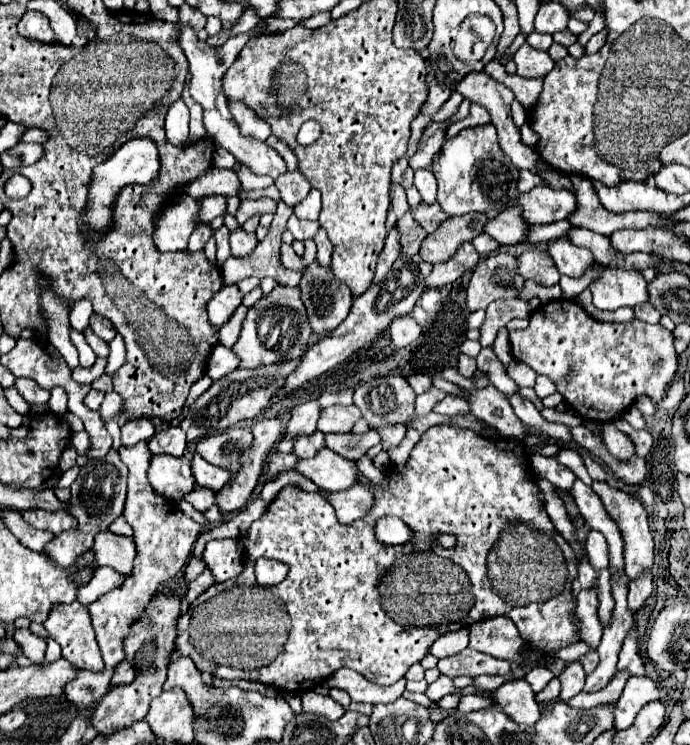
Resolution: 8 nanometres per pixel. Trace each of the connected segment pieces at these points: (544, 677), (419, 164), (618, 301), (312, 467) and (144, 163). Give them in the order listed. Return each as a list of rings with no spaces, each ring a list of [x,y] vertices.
[[[538,666],[538,668],[534,668],[532,672],[528,672],[524,680],[528,680],[528,684],[532,686],[534,694],[538,694],[540,690],[544,690],[544,686],[546,686],[546,684],[548,684],[552,678],[554,678],[554,674],[552,674],[548,668]]]
[[[432,122],[424,128],[424,134],[418,142],[418,150],[416,154],[410,158],[410,166],[414,170],[418,168],[430,168],[432,166],[432,158],[440,152],[440,146],[444,144],[444,130],[446,130],[446,122]]]
[[[604,268],[602,278],[592,282],[590,290],[594,296],[594,306],[600,310],[614,312],[620,306],[638,306],[648,300],[648,282],[636,270],[612,270]]]
[[[322,448],[310,460],[298,460],[294,470],[312,480],[320,490],[328,492],[346,490],[348,486],[354,486],[360,474],[352,460],[346,460],[328,448]]]
[[[134,138],[128,144],[120,146],[106,162],[98,164],[92,170],[92,180],[88,186],[88,200],[86,200],[86,208],[82,212],[80,218],[80,234],[86,238],[94,238],[94,236],[104,236],[108,230],[112,230],[114,226],[114,216],[112,216],[112,204],[118,198],[118,192],[122,190],[122,186],[126,184],[148,184],[154,180],[154,176],[158,174],[158,150],[156,144],[150,138]]]

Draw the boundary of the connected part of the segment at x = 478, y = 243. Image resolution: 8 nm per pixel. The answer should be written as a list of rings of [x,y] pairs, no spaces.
[[[478,234],[472,240],[472,244],[474,244],[474,248],[478,250],[480,256],[488,256],[488,254],[492,254],[492,252],[496,252],[500,248],[500,244],[494,238],[490,238],[488,234]]]

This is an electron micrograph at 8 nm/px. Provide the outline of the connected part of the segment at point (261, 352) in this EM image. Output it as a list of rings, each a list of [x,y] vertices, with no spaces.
[[[276,286],[270,294],[262,296],[250,310],[242,324],[234,352],[240,356],[240,368],[260,368],[264,364],[276,364],[282,360],[292,360],[302,354],[302,348],[308,344],[312,328],[308,324],[306,308],[300,300],[298,288]]]

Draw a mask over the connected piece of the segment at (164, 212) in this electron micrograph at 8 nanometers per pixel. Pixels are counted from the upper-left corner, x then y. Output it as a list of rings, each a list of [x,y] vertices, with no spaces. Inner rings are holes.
[[[184,194],[182,200],[162,206],[160,216],[156,218],[156,230],[152,236],[154,246],[162,252],[186,250],[188,238],[196,228],[198,208],[200,208],[198,202],[192,200],[188,194]]]

